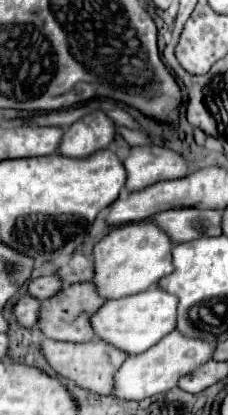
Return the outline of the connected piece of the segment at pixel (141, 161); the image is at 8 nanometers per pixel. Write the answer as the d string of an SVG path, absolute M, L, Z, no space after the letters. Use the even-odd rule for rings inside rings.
M158 145L134 147L124 167L128 171L128 191L148 187L162 179L186 177L190 173L190 163L180 153Z

